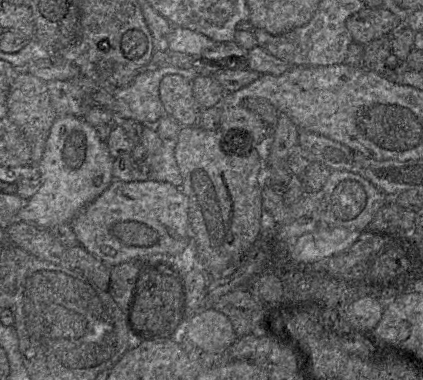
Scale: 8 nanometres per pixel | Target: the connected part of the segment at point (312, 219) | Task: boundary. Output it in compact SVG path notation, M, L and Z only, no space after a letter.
M332 171L322 189L316 193L303 195L296 203L286 205L282 195L278 194L268 183L262 185L262 204L268 219L272 219L276 227L280 224L310 224L312 232L324 228L345 228L350 231L363 232L367 229L376 213L386 204L382 191L366 179L347 171Z

